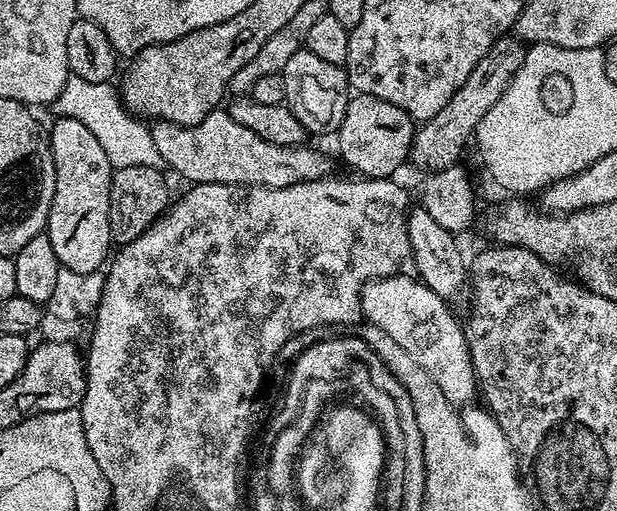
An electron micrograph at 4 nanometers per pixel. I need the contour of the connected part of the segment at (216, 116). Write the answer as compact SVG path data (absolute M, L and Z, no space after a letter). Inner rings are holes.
M220 107L212 111L199 125L178 125L172 121L157 121L150 126L153 144L161 154L163 165L173 172L180 173L191 185L208 185L221 183L222 185L256 185L257 187L293 187L297 183L320 181L323 177L332 176L331 161L319 149L310 149L310 144L278 145L261 139L261 135L253 135L241 127L241 123L231 118L226 108Z

